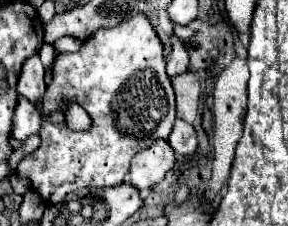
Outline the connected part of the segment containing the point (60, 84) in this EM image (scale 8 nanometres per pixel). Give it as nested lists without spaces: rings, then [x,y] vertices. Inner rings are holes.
[[[130,16],[122,24],[106,30],[98,30],[90,38],[86,38],[78,52],[60,54],[54,62],[54,78],[46,88],[46,96],[42,100],[42,114],[44,124],[40,130],[40,148],[26,156],[16,174],[30,180],[32,188],[42,196],[46,204],[56,204],[66,198],[68,192],[80,188],[106,188],[118,186],[126,180],[130,170],[130,160],[140,150],[148,148],[156,140],[168,138],[174,120],[176,120],[176,102],[174,102],[174,88],[172,80],[166,74],[166,62],[162,56],[162,42],[158,40],[154,28],[150,28],[150,20],[146,16]],[[68,102],[80,104],[88,116],[92,118],[92,126],[88,130],[72,130],[66,122],[52,122],[52,112],[66,110]]]

